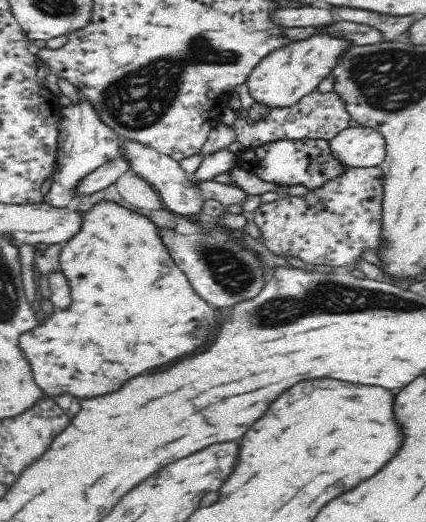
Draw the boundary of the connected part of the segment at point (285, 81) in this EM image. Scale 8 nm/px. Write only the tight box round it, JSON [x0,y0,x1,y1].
[246,35,350,108]

